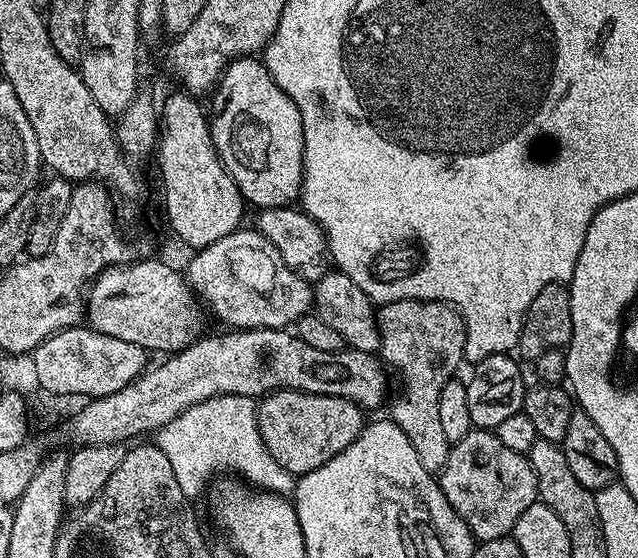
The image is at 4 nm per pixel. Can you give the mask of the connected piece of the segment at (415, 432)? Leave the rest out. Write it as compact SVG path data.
M397 301L396 303L388 303L381 306L380 312L377 314L378 318L378 334L380 335L380 343L378 344L378 353L381 360L385 362L391 370L398 372L398 377L402 380L402 397L398 397L394 402L391 400L390 413L388 413L389 420L396 423L396 427L400 427L400 431L404 431L404 435L408 435L408 443L412 443L412 447L416 450L416 455L420 455L420 463L424 463L424 467L430 473L435 475L441 474L444 463L450 454L451 442L448 435L444 435L444 430L440 423L440 387L444 387L444 383L448 383L455 376L454 373L458 369L458 364L463 364L466 355L466 324L464 319L458 313L458 310L452 305L447 305L444 301Z

